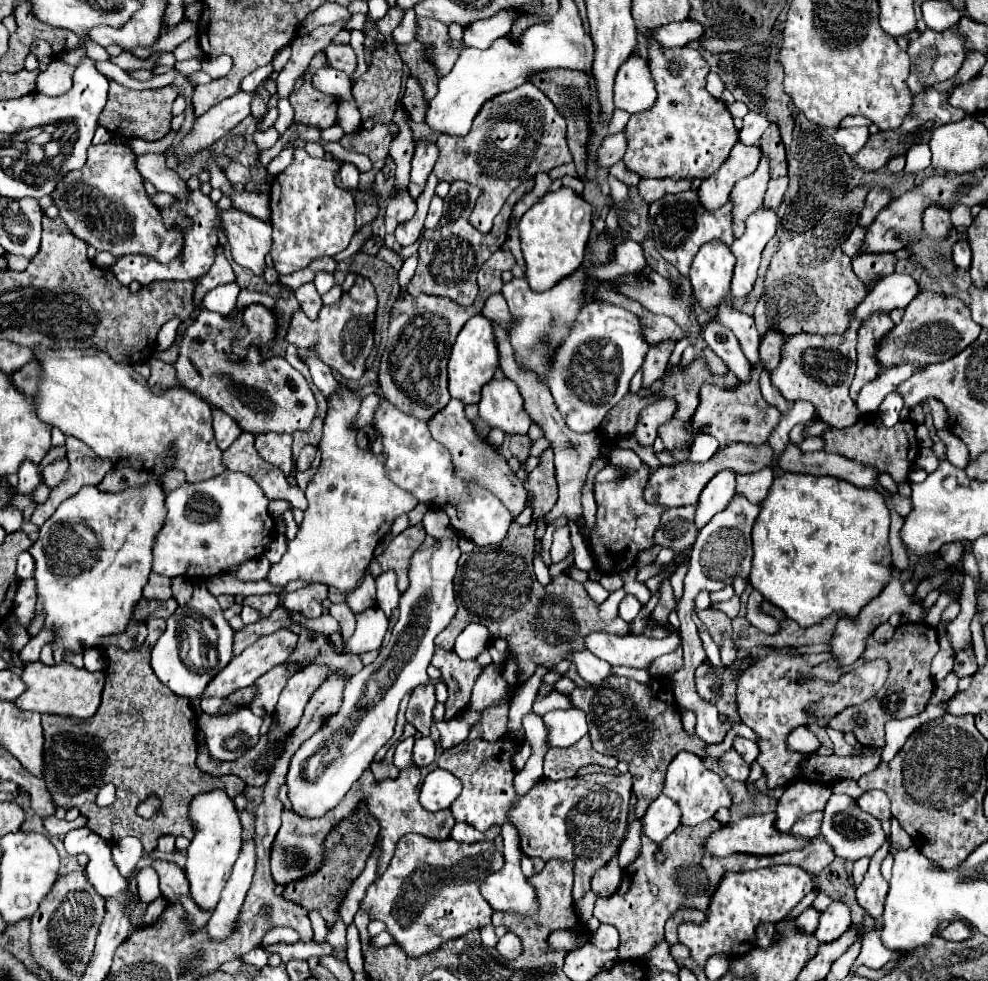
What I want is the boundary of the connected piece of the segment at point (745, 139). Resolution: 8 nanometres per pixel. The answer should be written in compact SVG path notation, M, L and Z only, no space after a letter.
M747 113L743 119L743 129L739 131L739 139L743 145L757 145L765 127L769 127L771 123L761 115L761 113Z

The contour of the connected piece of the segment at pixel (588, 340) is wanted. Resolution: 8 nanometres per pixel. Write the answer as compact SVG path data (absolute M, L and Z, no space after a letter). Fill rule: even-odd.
M609 301L591 303L591 305L585 305L579 311L575 323L571 325L569 335L559 343L559 347L557 347L553 359L551 359L549 375L545 377L545 385L549 387L549 391L555 399L555 405L557 405L559 413L563 415L563 419L569 425L571 431L589 433L589 431L595 431L601 425L605 415L627 395L629 383L631 383L633 375L641 369L647 351L649 351L649 343L645 341L643 325L641 325L639 315L633 315L631 311L627 311L623 307L617 307Z

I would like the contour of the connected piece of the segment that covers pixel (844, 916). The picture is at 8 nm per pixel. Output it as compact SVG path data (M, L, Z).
M833 901L829 909L821 913L819 927L815 929L813 935L819 943L831 943L849 929L849 923L851 923L849 907L843 901Z

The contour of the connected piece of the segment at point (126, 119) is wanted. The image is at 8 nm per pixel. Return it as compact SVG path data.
M109 81L109 99L99 115L99 125L105 127L113 137L139 137L145 141L157 141L167 135L171 125L171 105L179 95L177 87L161 87L161 89L149 89L149 91L131 91L115 81Z

